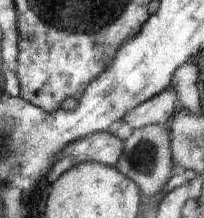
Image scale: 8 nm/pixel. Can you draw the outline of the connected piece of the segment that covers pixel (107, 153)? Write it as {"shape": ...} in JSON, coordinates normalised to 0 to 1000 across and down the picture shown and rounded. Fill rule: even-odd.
{"shape":[[[549,596],[426,619],[412,638],[382,638],[377,651],[324,674],[319,702],[284,729],[230,826],[255,844],[348,766],[402,743],[471,743],[569,771],[608,670],[603,647],[554,615]]]}

